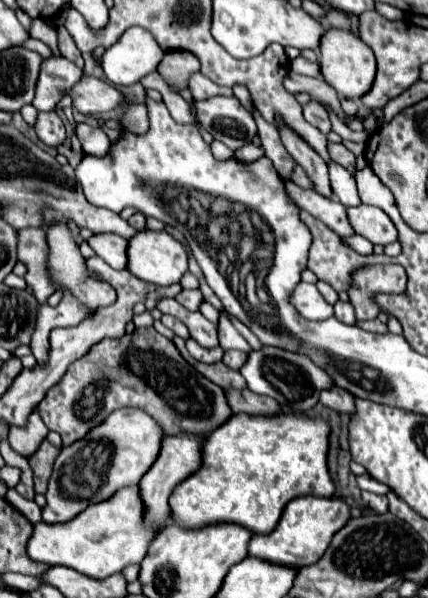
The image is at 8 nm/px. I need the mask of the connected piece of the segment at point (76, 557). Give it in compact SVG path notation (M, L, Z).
M130 485L120 489L108 501L88 505L88 509L72 521L60 525L36 523L32 539L28 541L28 555L34 561L64 565L88 577L110 577L132 563L140 563L156 535L158 529L144 523L144 501L140 497L140 487Z

